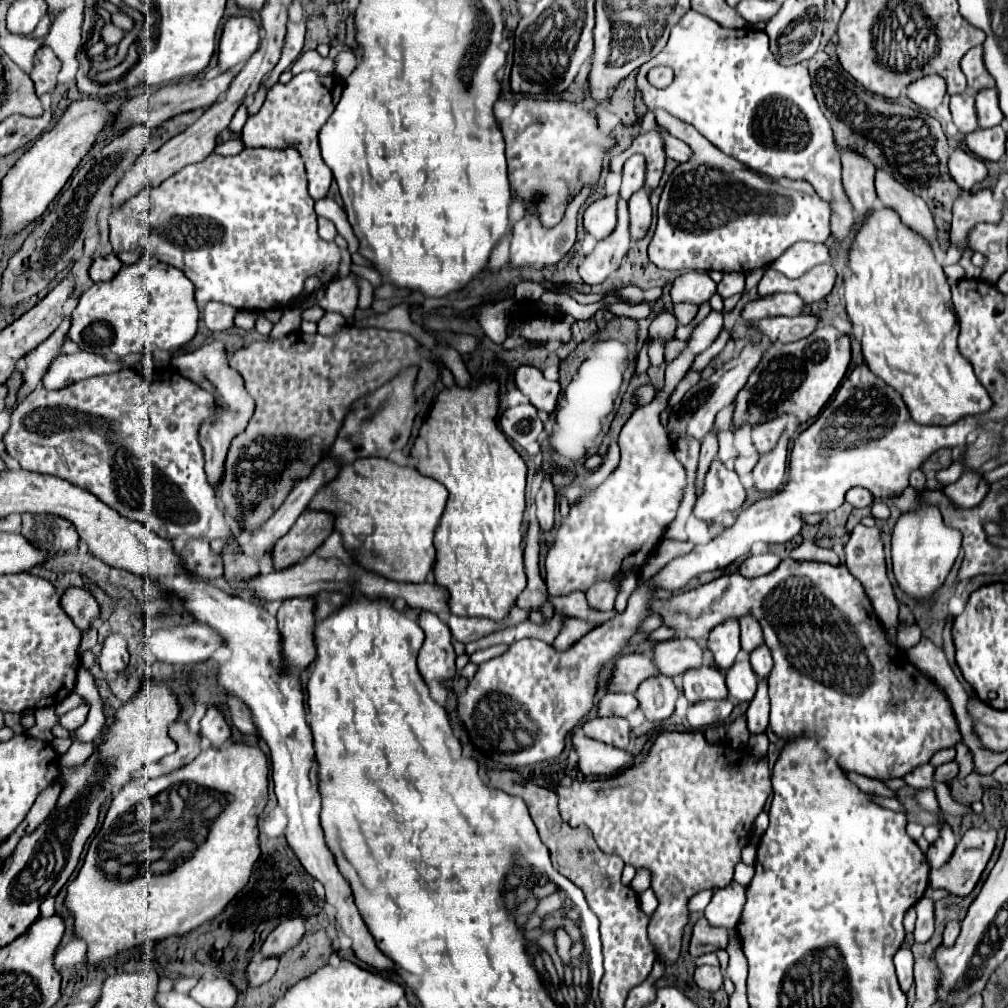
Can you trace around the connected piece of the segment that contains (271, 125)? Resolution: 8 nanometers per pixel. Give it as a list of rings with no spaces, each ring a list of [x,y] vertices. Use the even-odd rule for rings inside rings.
[[[314,70],[298,74],[286,84],[278,82],[268,90],[262,108],[254,116],[248,116],[248,122],[242,130],[242,142],[246,148],[296,148],[304,160],[308,174],[308,190],[314,200],[326,198],[332,184],[332,170],[324,164],[320,156],[318,130],[338,104],[334,96],[334,88],[338,84],[338,76],[320,74]]]

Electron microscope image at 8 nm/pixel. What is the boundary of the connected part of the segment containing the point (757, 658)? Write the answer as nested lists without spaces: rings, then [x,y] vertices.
[[[768,646],[758,648],[758,652],[752,652],[750,654],[750,664],[752,664],[754,672],[758,674],[758,678],[768,678],[770,672],[772,672],[772,666],[774,666],[774,660],[772,660],[772,654],[770,654]]]

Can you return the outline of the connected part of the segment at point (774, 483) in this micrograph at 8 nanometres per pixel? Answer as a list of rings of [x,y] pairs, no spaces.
[[[784,434],[774,452],[760,456],[754,468],[754,486],[764,494],[778,492],[788,476],[788,436]]]

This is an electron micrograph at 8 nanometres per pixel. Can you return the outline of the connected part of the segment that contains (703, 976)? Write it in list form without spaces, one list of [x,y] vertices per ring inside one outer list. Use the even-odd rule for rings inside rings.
[[[698,966],[694,972],[694,980],[700,988],[716,992],[722,986],[722,972],[718,966]]]

